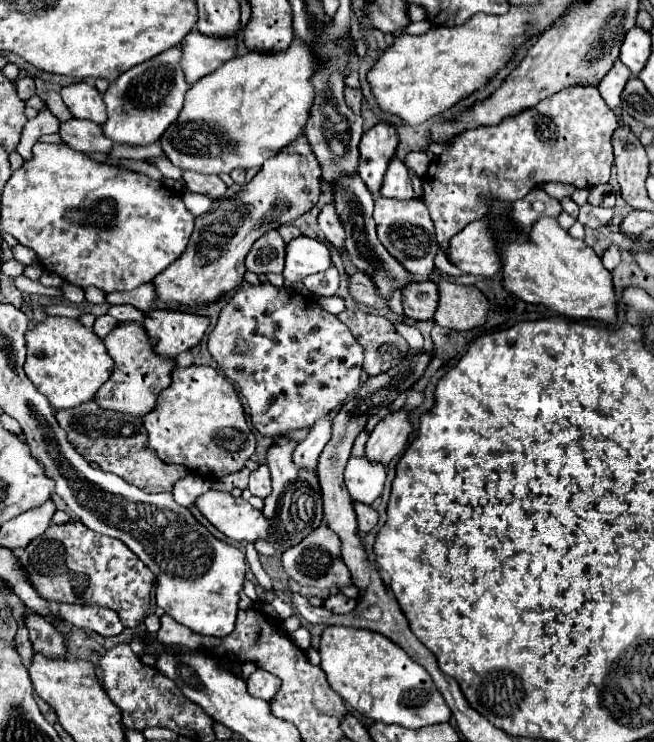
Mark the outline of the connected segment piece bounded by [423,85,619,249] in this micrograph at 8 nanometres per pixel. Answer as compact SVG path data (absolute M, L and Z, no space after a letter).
M569 87L559 93L543 99L539 105L529 107L513 117L505 117L499 125L485 125L469 129L455 137L449 149L435 157L429 165L429 171L423 177L423 201L435 223L437 241L447 249L451 237L467 227L475 219L483 219L487 209L477 203L477 195L489 195L513 203L525 197L535 185L557 181L563 185L573 185L577 189L591 189L595 185L607 183L613 167L613 147L611 135L613 127L619 125L617 115L601 101L597 87Z

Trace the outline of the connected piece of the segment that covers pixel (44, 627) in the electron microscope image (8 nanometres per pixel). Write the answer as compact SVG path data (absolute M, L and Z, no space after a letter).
M25 613L25 627L29 629L29 639L35 651L41 651L49 657L65 655L63 635L49 621L45 621L45 617L37 613Z

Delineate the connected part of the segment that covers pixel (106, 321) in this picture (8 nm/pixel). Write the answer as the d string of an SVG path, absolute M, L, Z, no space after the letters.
M103 315L103 317L97 317L95 319L95 325L93 325L93 333L97 333L97 337L105 337L109 331L113 331L117 327L117 321L113 321L113 317L109 315Z

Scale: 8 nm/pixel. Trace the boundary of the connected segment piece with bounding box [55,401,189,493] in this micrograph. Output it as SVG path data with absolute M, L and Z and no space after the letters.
M89 401L89 405L79 405L77 409L55 411L55 417L65 429L69 443L77 447L79 455L147 493L171 491L179 479L189 475L189 469L183 465L167 465L157 457L157 453L153 453L153 449L149 449L143 421L137 417L101 409L93 401Z

